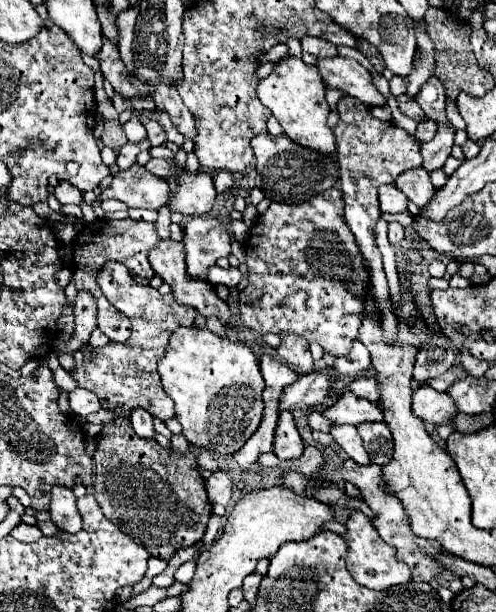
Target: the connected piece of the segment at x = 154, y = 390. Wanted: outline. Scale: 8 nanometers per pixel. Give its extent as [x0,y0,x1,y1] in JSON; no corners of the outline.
[69,262,195,422]

